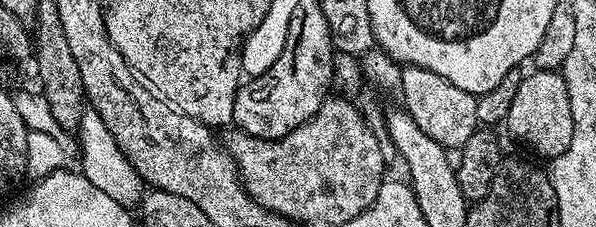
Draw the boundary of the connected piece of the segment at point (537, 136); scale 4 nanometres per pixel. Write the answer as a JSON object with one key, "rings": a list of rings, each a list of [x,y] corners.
{"rings":[[[536,69],[524,75],[517,88],[505,128],[523,145],[547,160],[555,159],[569,148],[573,134],[572,114],[569,110],[568,90],[560,71]]]}

